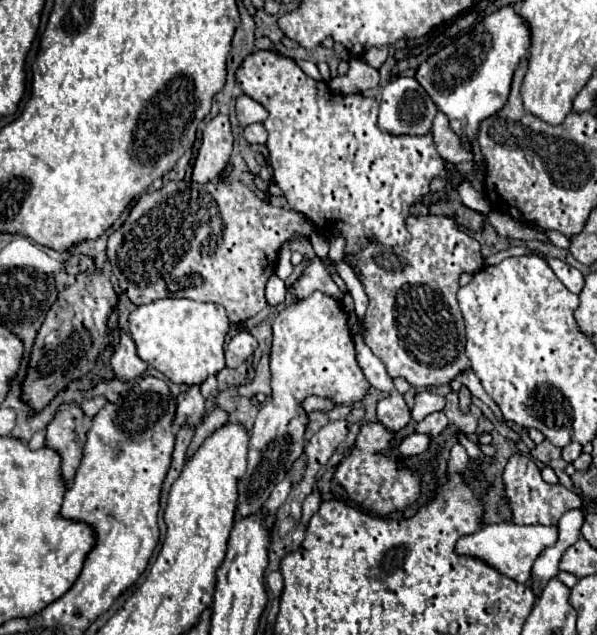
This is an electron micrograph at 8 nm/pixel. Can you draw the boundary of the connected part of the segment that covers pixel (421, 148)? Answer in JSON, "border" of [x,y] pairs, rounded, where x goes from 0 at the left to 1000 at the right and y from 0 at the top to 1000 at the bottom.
{"border":[[[424,79],[414,85],[400,101],[394,123],[414,151],[451,173],[451,186],[441,198],[451,211],[447,233],[454,243],[457,280],[491,331],[521,343],[544,375],[578,369],[581,403],[605,394],[618,375],[648,387],[682,384],[688,378],[688,369],[678,359],[688,321],[702,318],[705,309],[719,302],[722,280],[745,277],[745,255],[732,243],[722,211],[655,214],[638,208],[631,198],[635,161],[628,154],[564,148],[548,129],[531,129],[508,117],[487,91],[471,91],[447,79]]]}

